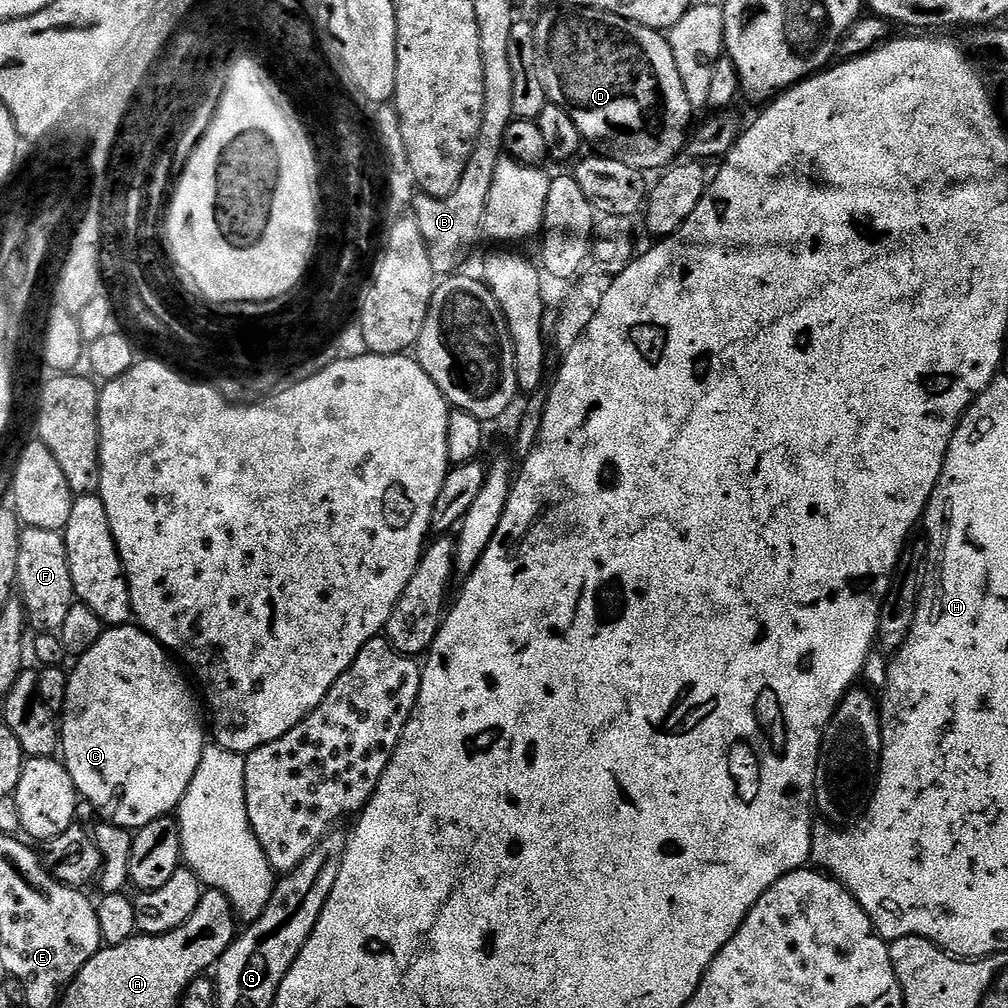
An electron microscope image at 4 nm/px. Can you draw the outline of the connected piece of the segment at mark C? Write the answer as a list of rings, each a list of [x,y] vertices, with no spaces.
[[[139,626],[109,627],[102,634],[102,638],[98,638],[98,642],[94,642],[94,646],[89,652],[83,652],[75,663],[76,669],[71,669],[68,677],[68,693],[64,699],[64,707],[62,709],[64,722],[62,720],[59,725],[59,743],[62,745],[62,762],[68,767],[68,773],[74,782],[77,793],[83,799],[85,796],[96,807],[96,812],[100,815],[99,819],[101,821],[113,824],[119,828],[139,830],[158,818],[175,813],[179,809],[182,798],[198,770],[198,762],[202,762],[202,754],[206,747],[206,739],[204,740],[204,732],[206,736],[206,720],[205,717],[204,720],[200,717],[200,708],[196,705],[196,700],[192,697],[191,690],[188,689],[189,677],[187,675],[184,677],[180,673],[181,665],[173,659],[168,649]]]

